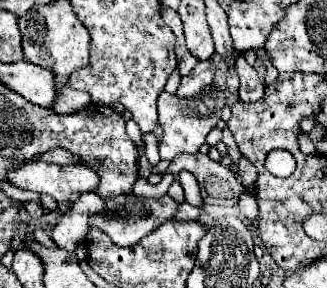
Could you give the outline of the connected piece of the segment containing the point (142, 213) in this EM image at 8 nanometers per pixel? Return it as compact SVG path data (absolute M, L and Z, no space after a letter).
M135 194L125 196L125 200L109 200L109 202L105 202L105 208L101 212L89 216L87 224L89 224L89 228L99 228L101 232L105 232L115 246L129 248L129 246L135 246L147 234L151 234L155 228L159 228L163 222L173 218L173 214L177 210L177 202L173 198L169 198L167 194L157 198L157 200L139 202L139 206L141 208L137 208L137 196Z

